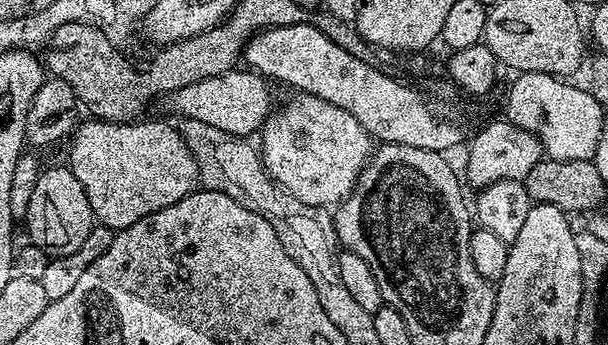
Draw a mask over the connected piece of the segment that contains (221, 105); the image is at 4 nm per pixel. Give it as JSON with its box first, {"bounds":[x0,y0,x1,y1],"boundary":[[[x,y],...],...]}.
{"bounds":[168,70,271,138],"boundary":[[[233,70],[220,74],[219,77],[204,78],[200,82],[193,82],[190,86],[184,87],[184,89],[176,89],[168,101],[179,112],[179,117],[207,123],[208,126],[214,126],[217,130],[226,131],[228,135],[250,138],[253,132],[255,135],[262,128],[267,117],[271,115],[269,88],[271,85],[268,83],[267,77],[253,70],[240,71]]]}

